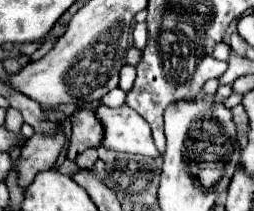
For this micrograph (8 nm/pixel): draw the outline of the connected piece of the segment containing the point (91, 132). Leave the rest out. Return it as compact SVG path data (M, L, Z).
M91 107L79 109L73 113L73 137L67 149L67 159L75 159L89 147L99 147L103 141L101 121L97 121L97 111Z

